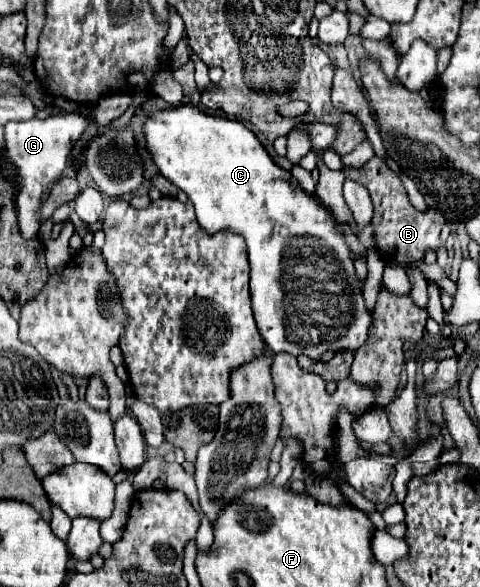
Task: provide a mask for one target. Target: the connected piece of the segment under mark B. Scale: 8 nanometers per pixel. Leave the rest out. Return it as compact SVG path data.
M375 156L361 168L343 168L343 174L345 174L345 178L355 180L361 186L365 186L371 194L373 208L375 208L373 220L371 220L373 238L375 238L375 246L387 266L411 266L411 264L423 262L429 248L439 252L439 248L441 248L439 234L445 224L443 214L439 214L435 208L427 208L423 212L413 208L399 176L387 166L385 160Z

